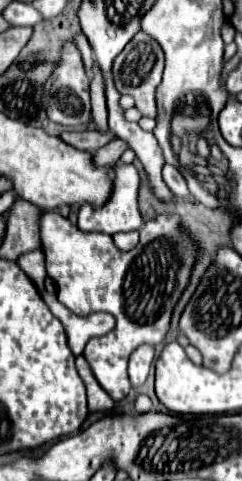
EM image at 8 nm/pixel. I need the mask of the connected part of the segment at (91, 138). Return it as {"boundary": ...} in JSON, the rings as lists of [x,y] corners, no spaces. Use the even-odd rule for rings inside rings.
{"boundary":[[[65,131],[65,133],[61,133],[61,139],[81,151],[95,153],[99,147],[113,141],[115,135],[111,131],[105,131],[105,133],[101,133],[101,131]]]}

